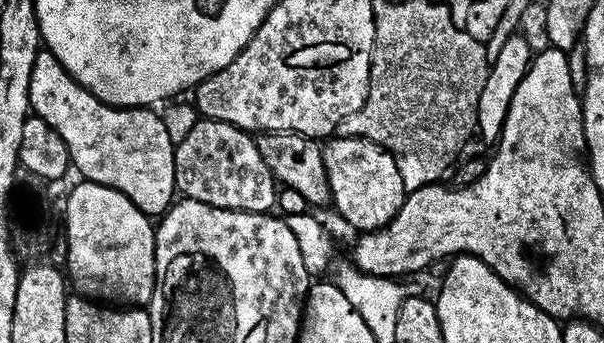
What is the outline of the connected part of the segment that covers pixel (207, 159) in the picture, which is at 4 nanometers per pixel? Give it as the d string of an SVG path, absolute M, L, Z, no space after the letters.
M202 119L183 143L174 148L176 191L179 196L225 211L264 215L279 206L279 184L264 165L253 134L215 119Z

